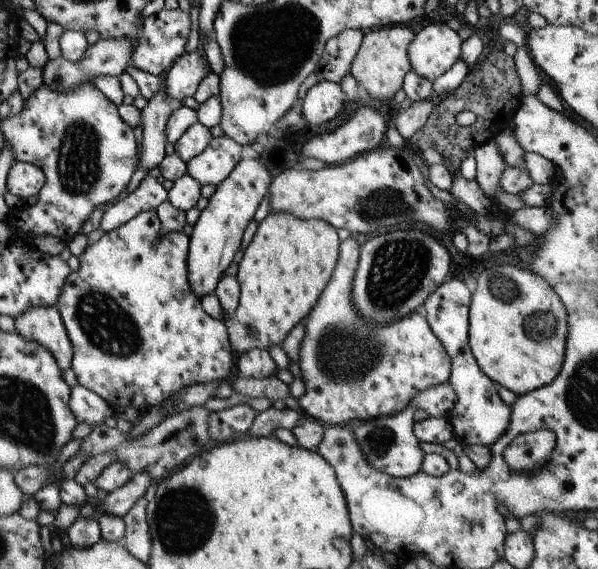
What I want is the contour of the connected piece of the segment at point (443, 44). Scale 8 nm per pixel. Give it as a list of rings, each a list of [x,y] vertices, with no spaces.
[[[445,23],[422,26],[407,47],[411,70],[427,80],[435,80],[460,58],[462,42],[458,32]]]

